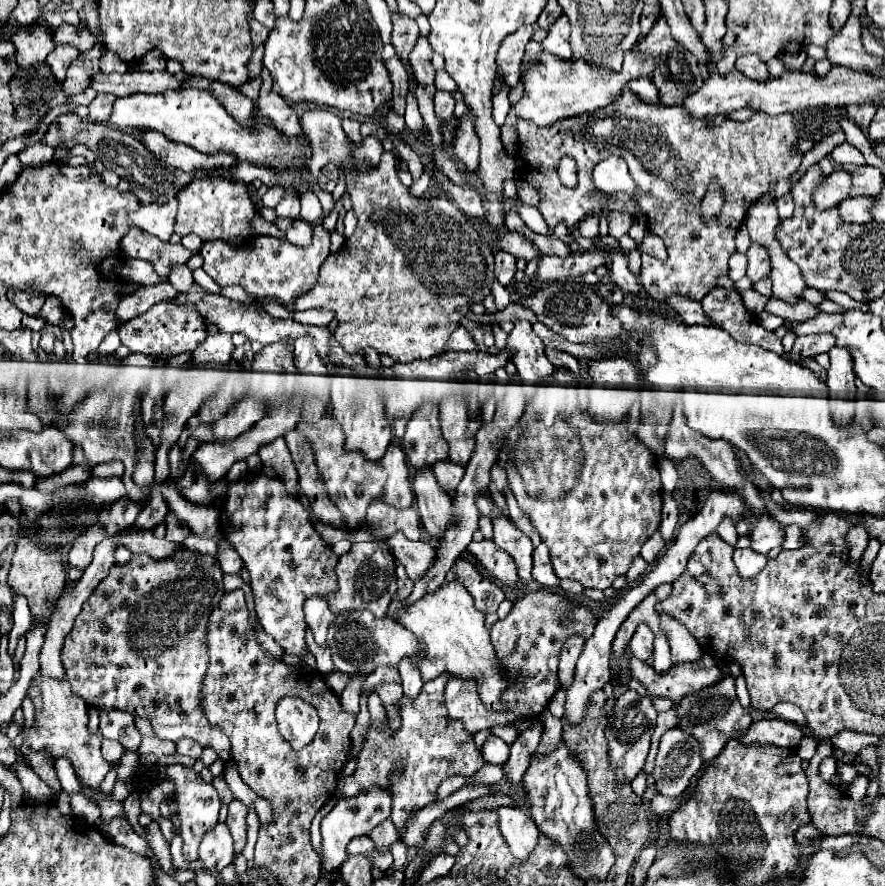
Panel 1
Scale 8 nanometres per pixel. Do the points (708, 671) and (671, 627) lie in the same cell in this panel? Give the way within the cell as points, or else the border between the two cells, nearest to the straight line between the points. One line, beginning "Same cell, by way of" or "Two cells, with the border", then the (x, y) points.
Two cells, with the border (673, 665), (679, 663), (683, 664), (686, 662), (693, 662), (694, 660), (701, 658), (703, 654)

